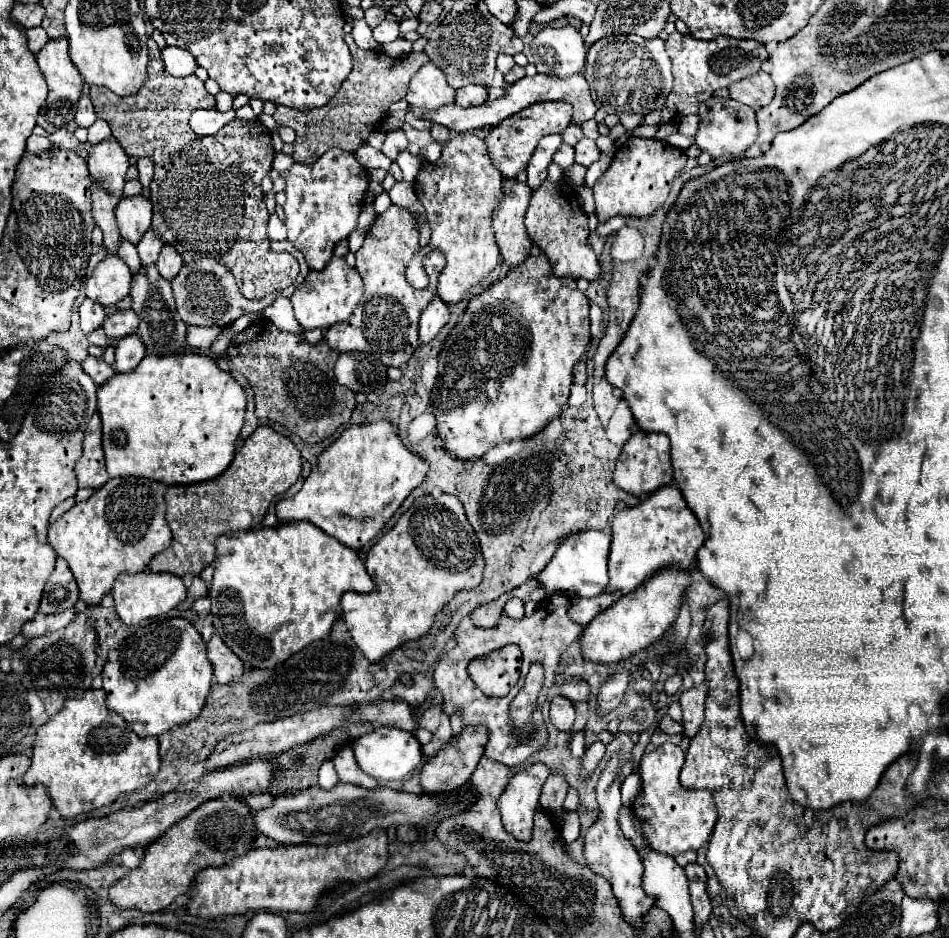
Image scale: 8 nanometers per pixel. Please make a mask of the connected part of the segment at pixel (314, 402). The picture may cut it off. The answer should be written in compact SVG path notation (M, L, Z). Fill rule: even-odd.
M261 320L233 338L227 356L255 392L257 418L279 422L307 444L327 440L341 424L349 422L355 410L355 392L339 386L333 374L339 352L329 348L325 340L309 344L301 336L283 332L271 322Z

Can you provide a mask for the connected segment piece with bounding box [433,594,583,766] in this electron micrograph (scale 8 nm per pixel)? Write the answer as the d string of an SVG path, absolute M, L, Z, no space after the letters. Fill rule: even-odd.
M555 594L551 598L547 598L545 602L539 604L541 608L537 608L537 612L533 616L525 616L521 620L513 620L509 616L503 614L501 622L497 628L475 628L471 622L471 616L467 616L461 626L455 632L455 640L457 644L437 662L437 668L433 672L433 684L435 688L443 694L445 698L445 714L453 714L453 712L461 712L463 714L463 722L465 726L475 726L475 724L485 724L489 728L489 744L485 748L485 756L491 760L497 760L505 766L517 766L521 762L525 762L533 752L541 750L541 746L547 742L547 728L543 726L543 730L539 730L535 736L531 736L531 740L525 740L523 744L519 744L519 740L515 740L515 736L511 736L511 732L507 732L507 708L511 706L511 700L519 694L519 690L525 684L525 676L527 670L533 662L543 662L545 668L545 684L543 684L543 692L547 692L553 682L555 682L555 670L559 664L559 656L561 652L581 636L583 626L575 624L573 620L569 620L567 610L571 606L571 600L563 594ZM507 644L515 644L521 648L523 652L523 672L519 682L515 684L515 688L503 696L503 698L495 698L495 696L487 696L483 694L475 682L469 678L467 666L471 660L481 658L491 652L491 650L499 650Z

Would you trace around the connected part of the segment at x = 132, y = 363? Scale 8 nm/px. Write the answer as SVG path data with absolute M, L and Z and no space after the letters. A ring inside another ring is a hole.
M137 334L125 336L117 342L115 348L115 372L131 372L133 368L137 368L137 364L143 360L145 356L145 348L143 342L139 340Z

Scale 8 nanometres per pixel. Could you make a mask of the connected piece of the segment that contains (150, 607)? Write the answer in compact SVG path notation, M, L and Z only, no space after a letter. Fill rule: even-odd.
M143 572L143 574L121 574L119 580L115 580L111 594L115 598L115 608L117 608L119 618L127 626L131 626L131 624L139 624L141 620L157 618L157 616L173 610L179 602L185 600L187 588L179 576Z

